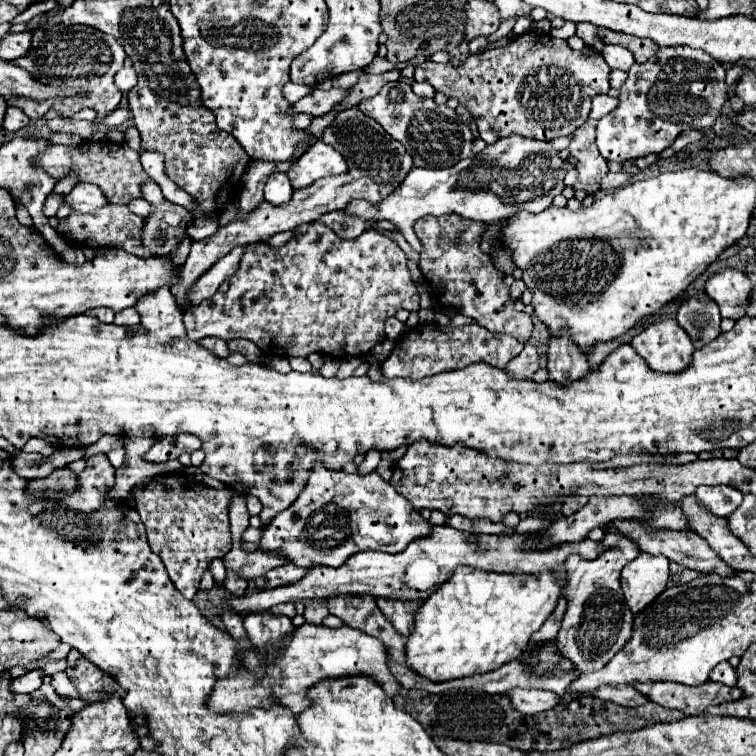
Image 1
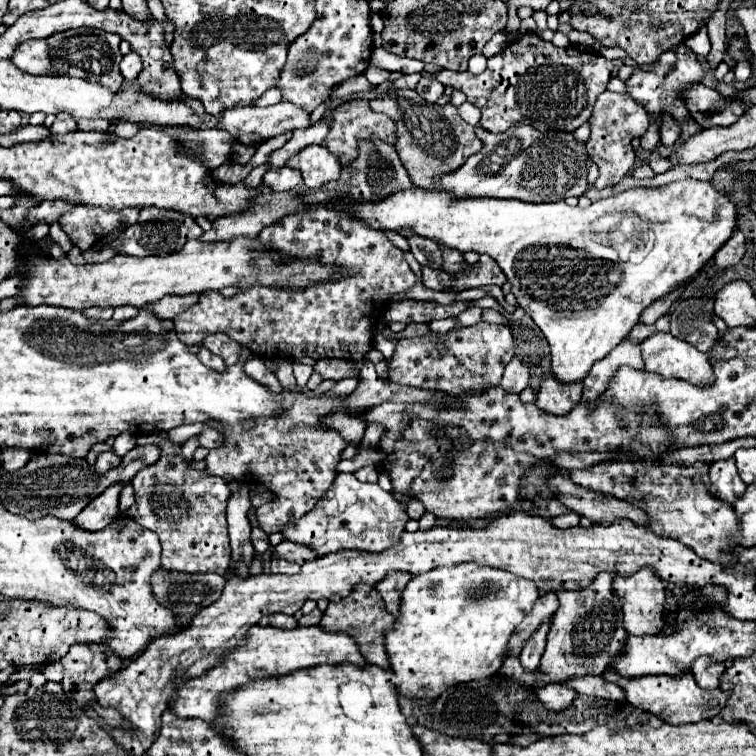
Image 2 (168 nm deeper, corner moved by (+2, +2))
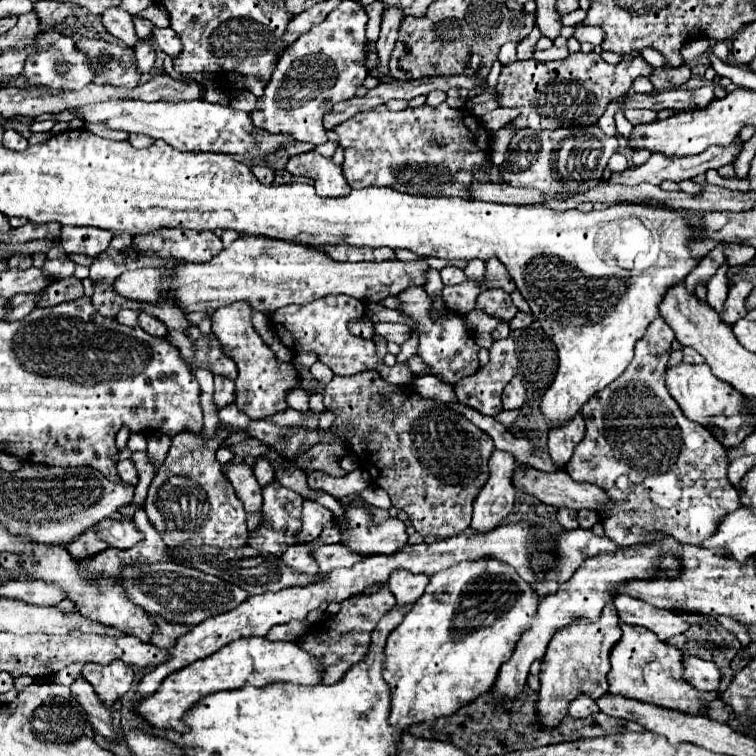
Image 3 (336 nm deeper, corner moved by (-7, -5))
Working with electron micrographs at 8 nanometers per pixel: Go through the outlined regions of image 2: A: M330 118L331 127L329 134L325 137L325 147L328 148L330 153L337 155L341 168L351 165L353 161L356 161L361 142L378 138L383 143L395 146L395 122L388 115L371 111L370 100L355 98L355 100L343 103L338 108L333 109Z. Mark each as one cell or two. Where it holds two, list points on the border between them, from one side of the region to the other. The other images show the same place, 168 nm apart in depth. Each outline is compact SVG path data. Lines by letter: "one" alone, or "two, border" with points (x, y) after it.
A: one

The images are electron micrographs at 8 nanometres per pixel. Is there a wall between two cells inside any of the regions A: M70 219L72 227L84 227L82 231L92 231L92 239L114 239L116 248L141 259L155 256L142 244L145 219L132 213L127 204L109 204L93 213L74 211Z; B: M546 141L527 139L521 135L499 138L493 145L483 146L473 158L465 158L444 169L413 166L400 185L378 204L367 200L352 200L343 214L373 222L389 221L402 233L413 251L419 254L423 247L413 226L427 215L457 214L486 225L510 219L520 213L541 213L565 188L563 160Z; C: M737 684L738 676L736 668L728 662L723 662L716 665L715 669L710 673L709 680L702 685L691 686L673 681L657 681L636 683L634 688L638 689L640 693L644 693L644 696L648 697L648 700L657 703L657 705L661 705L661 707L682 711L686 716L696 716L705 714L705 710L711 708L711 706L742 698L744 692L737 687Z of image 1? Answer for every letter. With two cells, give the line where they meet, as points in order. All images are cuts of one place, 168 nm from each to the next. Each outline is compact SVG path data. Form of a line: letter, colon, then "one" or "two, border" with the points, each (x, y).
A: one
B: one
C: two, border (709, 680), (715, 680), (729, 687), (736, 686)

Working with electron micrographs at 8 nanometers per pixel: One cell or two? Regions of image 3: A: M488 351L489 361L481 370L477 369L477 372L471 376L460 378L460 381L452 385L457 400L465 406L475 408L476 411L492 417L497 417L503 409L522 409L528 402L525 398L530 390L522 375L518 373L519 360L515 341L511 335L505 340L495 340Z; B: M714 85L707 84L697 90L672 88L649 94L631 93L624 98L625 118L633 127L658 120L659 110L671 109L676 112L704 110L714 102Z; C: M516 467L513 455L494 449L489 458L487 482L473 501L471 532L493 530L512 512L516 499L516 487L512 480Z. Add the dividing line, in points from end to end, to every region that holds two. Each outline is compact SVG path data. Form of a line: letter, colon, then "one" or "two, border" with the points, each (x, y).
A: two, border (517, 372), (502, 390), (501, 404), (503, 408)
B: two, border (624, 109), (628, 106), (634, 106), (636, 108), (653, 109), (657, 112)
C: one

